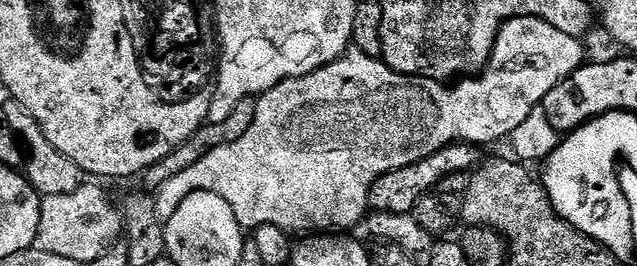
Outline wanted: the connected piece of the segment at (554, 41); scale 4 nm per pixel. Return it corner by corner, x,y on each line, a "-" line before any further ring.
511,18
502,21
493,40
493,55
488,55
484,71
476,76
462,77
456,85
437,82
433,78
414,78
411,74
400,74
392,70
390,66
386,66
381,58
372,58
356,48
350,49
331,64
307,76
283,80
275,88
271,88
266,94
256,99
255,120
251,120
251,128
247,128
247,132
243,132
239,140
231,144
223,144
223,148
215,148
207,152
203,160
191,164
191,168
183,168
179,176
171,176
171,180
167,180
165,185
156,191
158,210
156,213
162,219
167,220
175,212
175,208
179,208
183,200
187,200
187,196
195,192
215,192
215,196
223,196
223,200
231,204
231,212
235,212
242,228
274,226
284,230
290,236
313,236
318,232
349,232
352,231
349,230
352,226
353,229
360,227
370,209
369,189
373,187
375,180
379,180
379,176
395,168
407,168
407,164
415,164
419,160
429,158
435,152
442,150
444,146
452,146
455,142
471,142
478,148
485,148
488,142
497,142
500,138
508,139
527,120
532,110
544,103
547,92
551,92
551,88
567,80
567,76
571,76
587,62
584,46
586,43
582,39
567,36
567,32
559,32
559,28
547,24
547,20
542,18

